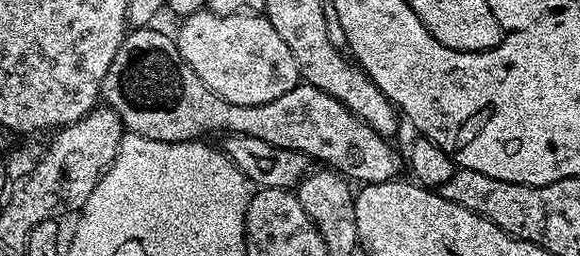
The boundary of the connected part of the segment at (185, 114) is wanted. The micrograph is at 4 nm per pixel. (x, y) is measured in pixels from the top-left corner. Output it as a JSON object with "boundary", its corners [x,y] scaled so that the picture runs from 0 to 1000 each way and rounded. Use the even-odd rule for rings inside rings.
{"boundary":[[[266,102],[221,117],[202,207],[195,207],[195,238],[188,238],[188,270],[181,285],[176,398],[191,418],[195,441],[202,441],[217,508],[243,535],[257,535],[264,551],[293,559],[343,551],[352,535],[364,535],[357,527],[445,535],[448,551],[464,551],[464,566],[484,566],[484,582],[512,582],[512,598],[528,605],[531,625],[552,621],[557,633],[552,641],[619,723],[669,715],[690,680],[691,605],[667,563],[672,555],[662,531],[636,504],[629,473],[622,473],[602,422],[588,410],[581,379],[567,379],[567,363],[517,316],[505,348],[498,348],[498,363],[478,379],[478,395],[457,395],[457,410],[402,410],[374,379],[374,363],[353,336],[347,301],[333,285],[333,270],[326,270],[293,133],[288,141],[284,125],[267,117]]]}

